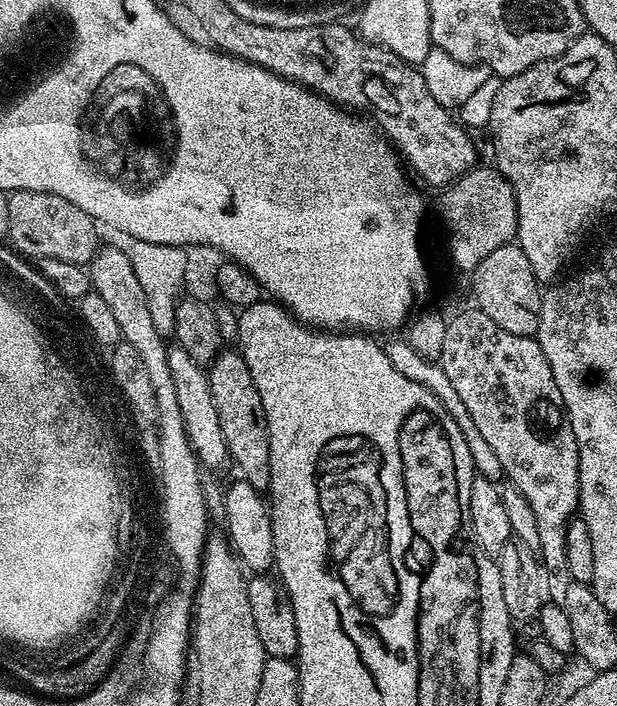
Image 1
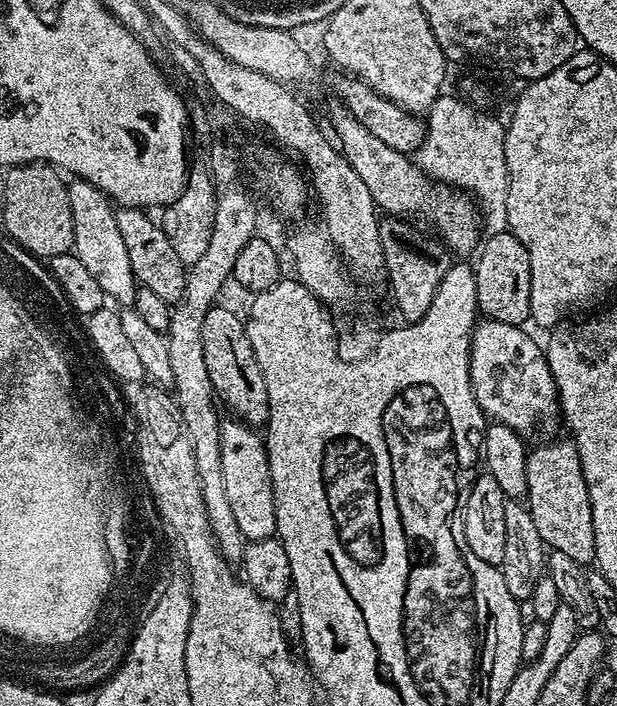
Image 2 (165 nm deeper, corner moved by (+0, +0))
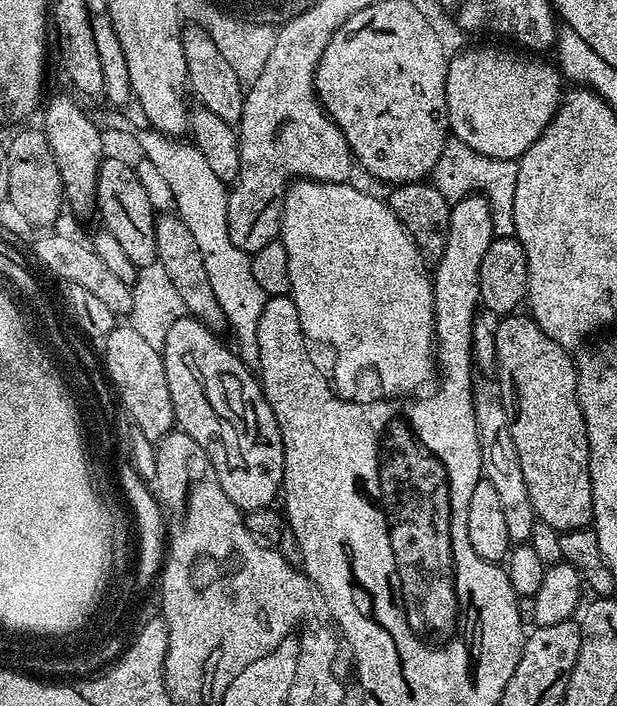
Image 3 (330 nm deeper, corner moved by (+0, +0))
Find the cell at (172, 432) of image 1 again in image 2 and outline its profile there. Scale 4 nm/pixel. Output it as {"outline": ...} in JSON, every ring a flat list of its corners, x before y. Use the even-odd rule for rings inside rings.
{"outline":[[79,178,67,181,70,211,73,214,73,244,71,251,90,270,98,286,102,286,105,297,117,300,120,306,132,306,136,302,138,281,134,270,130,270,130,257,126,255,126,242,118,231,117,209,104,192,90,182]]}

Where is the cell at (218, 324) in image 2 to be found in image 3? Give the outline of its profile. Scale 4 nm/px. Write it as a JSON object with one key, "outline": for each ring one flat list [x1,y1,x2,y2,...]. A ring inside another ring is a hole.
{"outline":[[177,214,157,215,154,238,156,239,157,261,166,268,167,277,178,290,179,297,184,303,185,313,193,316,195,320,201,320,213,332,223,333,226,325,222,306,218,306,218,298,214,298,210,278,206,275,206,262,202,262,202,250,198,250,198,242,193,237,192,231,186,226,186,222]]}

